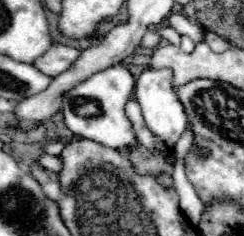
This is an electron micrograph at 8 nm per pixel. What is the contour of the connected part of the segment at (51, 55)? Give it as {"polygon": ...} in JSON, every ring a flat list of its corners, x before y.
{"polygon":[[53,44,43,56,39,56,33,66,37,70,41,70,47,76,57,76,63,70,67,70,67,66,79,56,77,48,65,46,65,44]]}

